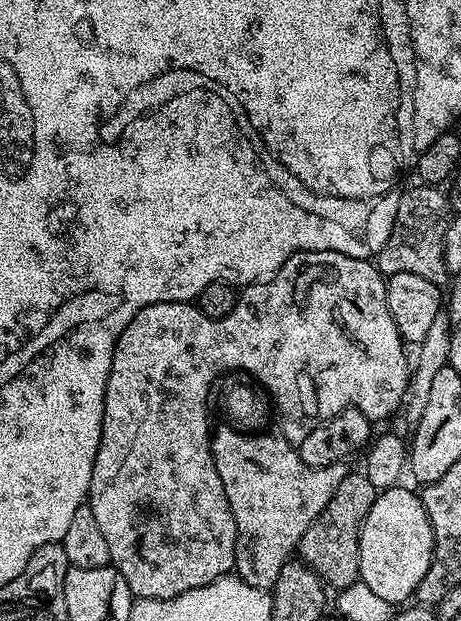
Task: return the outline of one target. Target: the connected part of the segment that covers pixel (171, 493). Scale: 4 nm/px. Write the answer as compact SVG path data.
M302 250L289 260L266 282L253 282L238 291L239 299L224 318L207 318L190 301L162 302L143 306L141 312L129 320L121 332L117 344L113 348L113 364L109 368L109 380L105 388L105 408L103 409L103 427L101 428L101 444L93 460L93 472L87 497L93 516L97 520L97 528L105 536L109 544L110 565L121 576L125 576L125 584L129 584L132 595L136 599L152 598L165 600L173 596L181 596L181 592L189 592L193 588L201 588L221 576L232 573L235 569L235 541L237 528L233 520L233 512L229 508L229 500L225 496L225 488L221 484L221 476L217 476L215 461L211 455L211 437L209 433L209 397L207 398L207 382L214 380L218 374L226 370L244 370L252 374L260 382L272 402L275 403L278 421L281 423L282 437L292 446L298 448L321 424L325 424L333 416L337 416L348 408L360 410L363 415L372 420L387 418L395 409L404 405L407 395L408 382L411 379L412 367L407 364L407 354L399 329L393 324L393 316L389 316L387 303L387 278L378 269L374 261L365 258L354 258L332 250Z

